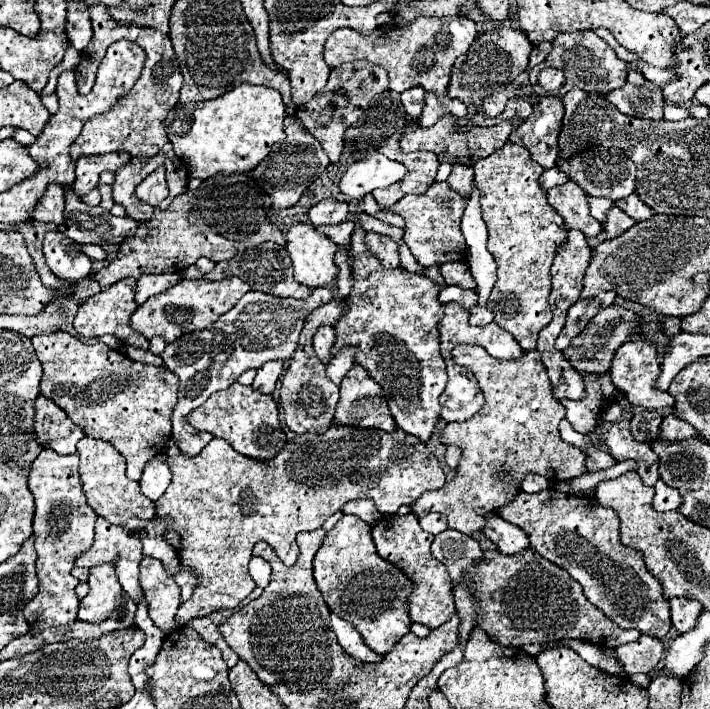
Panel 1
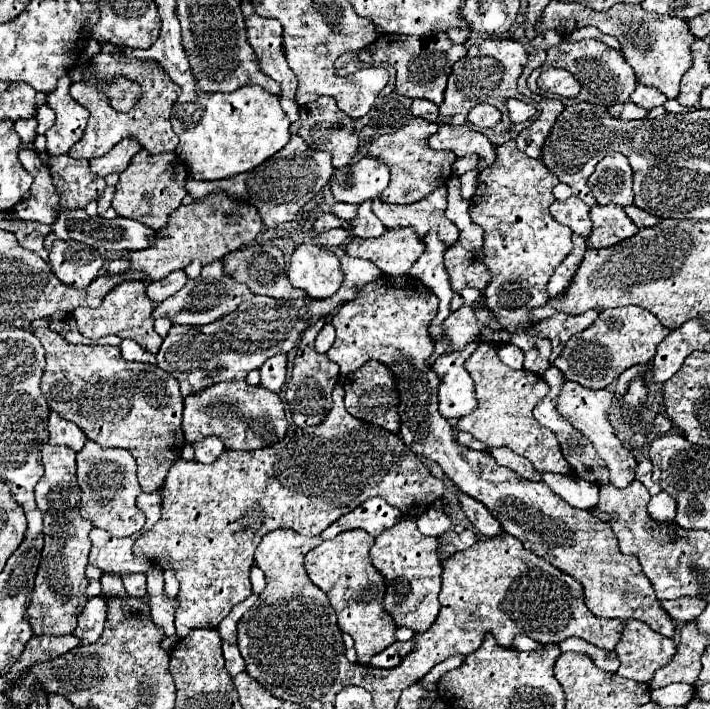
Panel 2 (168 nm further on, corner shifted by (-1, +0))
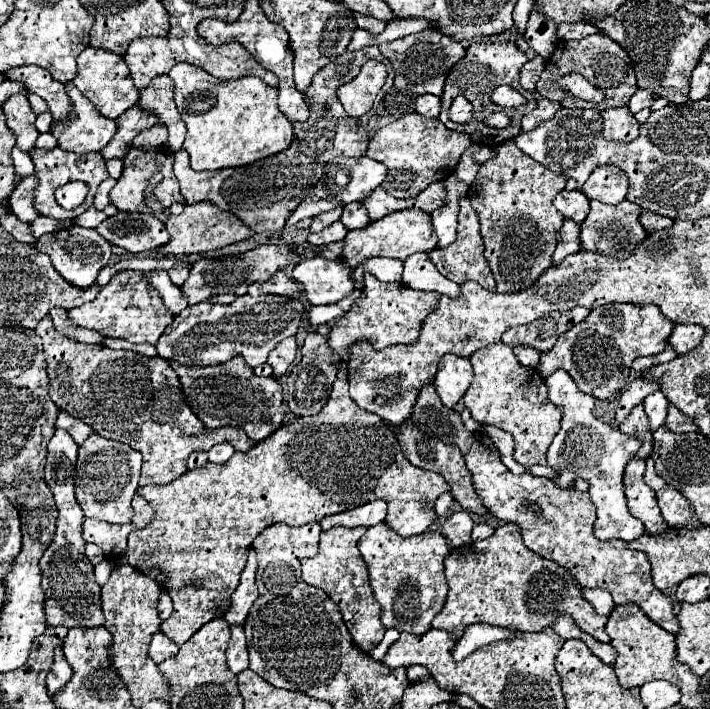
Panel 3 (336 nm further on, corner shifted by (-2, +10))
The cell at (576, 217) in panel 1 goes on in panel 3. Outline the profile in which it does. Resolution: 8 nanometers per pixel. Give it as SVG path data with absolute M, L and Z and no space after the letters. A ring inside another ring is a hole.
M562 191L552 203L566 219L574 219L576 223L582 223L588 215L588 197L582 191Z

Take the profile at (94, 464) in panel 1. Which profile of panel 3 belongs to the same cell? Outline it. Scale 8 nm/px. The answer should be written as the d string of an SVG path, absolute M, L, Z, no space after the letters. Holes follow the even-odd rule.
M92 433L78 449L78 463L76 463L76 499L86 517L94 517L106 523L132 523L134 509L132 509L132 495L138 489L142 455L134 451L130 445L120 441L102 439L100 435Z

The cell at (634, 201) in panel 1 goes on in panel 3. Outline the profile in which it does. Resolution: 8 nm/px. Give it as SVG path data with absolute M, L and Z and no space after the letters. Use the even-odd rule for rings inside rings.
M642 211L642 213L640 213L640 223L642 223L642 227L644 227L648 233L652 233L652 231L670 227L670 225L672 225L672 219L670 219L670 217L664 217L664 215L650 213L650 211Z

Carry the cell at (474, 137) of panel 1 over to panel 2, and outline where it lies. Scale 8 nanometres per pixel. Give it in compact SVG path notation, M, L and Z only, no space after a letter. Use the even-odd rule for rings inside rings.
M469 155L469 157L457 157L457 161L453 163L453 173L455 175L463 175L467 171L473 171L477 167L479 159L477 155Z

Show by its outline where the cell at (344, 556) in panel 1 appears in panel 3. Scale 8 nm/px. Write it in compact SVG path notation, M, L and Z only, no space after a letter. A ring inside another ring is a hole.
M334 527L330 531L324 531L320 535L318 553L310 559L302 559L302 579L308 585L324 589L330 599L340 607L340 613L344 617L344 623L354 639L354 643L362 651L372 651L384 637L384 625L380 619L380 605L372 593L370 581L368 581L368 567L362 555L358 553L358 539L366 533L366 527Z

